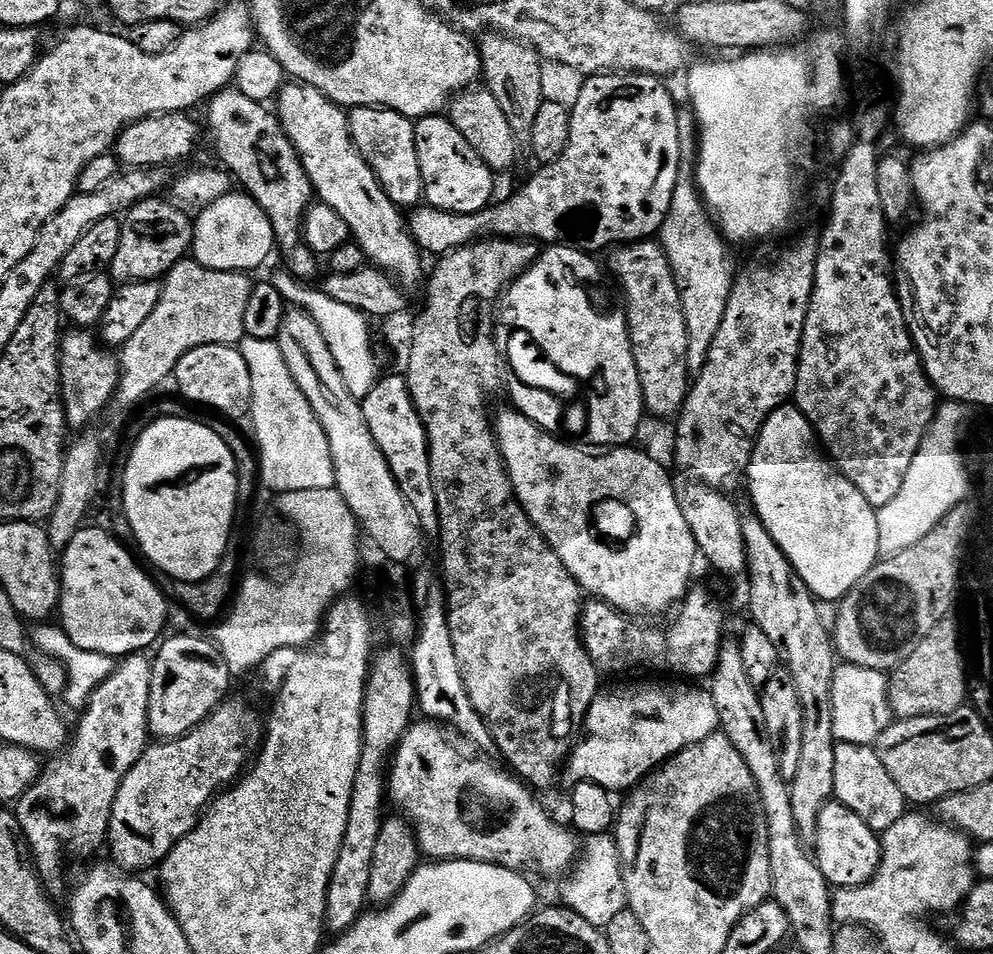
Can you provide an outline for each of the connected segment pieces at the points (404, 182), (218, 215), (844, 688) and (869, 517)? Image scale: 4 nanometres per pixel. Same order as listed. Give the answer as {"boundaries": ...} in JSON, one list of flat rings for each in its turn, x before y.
{"boundaries":[[[356,106,348,112,348,129,358,154,374,170,384,193,401,209,408,210,421,203,424,183,416,154,416,133,409,117,392,108]],[[229,190,224,196,217,198,207,207,203,209,199,214,200,217,195,217,194,220,194,231,192,234,192,247,190,249,191,255,194,259,204,267,213,268,215,271,234,271,242,273,251,273,251,268,256,268,259,264,264,264,268,260,268,255,271,254,272,250,274,251,274,245,276,244,276,238,274,230,271,228,270,218,267,217,266,213,263,212,262,206,258,204,254,197,248,195,244,190]],[[841,663,832,674,832,718,833,734,839,743,875,745,894,720,885,673]],[[785,402,764,417,746,465,746,481,748,480,748,492,752,495,752,504,756,507,755,515,788,557,800,581,817,601,839,602,853,586,865,579,863,576,868,571,872,572,877,567,881,559,877,509,866,502,862,490,858,490,854,482,845,478,831,459,819,460,819,456,822,456,822,452,814,443,812,424,801,414,795,403]]]}

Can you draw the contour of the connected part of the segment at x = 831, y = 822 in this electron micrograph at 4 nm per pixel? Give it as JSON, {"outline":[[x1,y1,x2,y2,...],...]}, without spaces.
{"outline":[[827,802,821,805,817,814,814,840,816,840,815,862,829,885,836,887,837,884,845,890,861,887,872,879,873,872,880,864,880,840,877,833,845,804]]}

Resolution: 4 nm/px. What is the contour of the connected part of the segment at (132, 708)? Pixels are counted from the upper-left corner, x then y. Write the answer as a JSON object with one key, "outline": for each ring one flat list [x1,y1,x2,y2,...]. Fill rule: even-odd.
{"outline":[[144,654,125,656,115,665,113,672,93,691,88,704,79,713,80,725,74,728,74,735,67,749,68,760,62,761,61,764,52,764,49,768,47,765,36,781,15,801,14,815,22,833,23,843,30,853,31,863,40,880,49,889,58,887,60,879,64,876,64,855,67,852,84,856,91,848,96,848,99,844,101,847,105,843,108,835,108,819,112,813,118,786,122,778,126,778,128,771,138,762,144,749,149,747,148,698,152,660,146,657]]}

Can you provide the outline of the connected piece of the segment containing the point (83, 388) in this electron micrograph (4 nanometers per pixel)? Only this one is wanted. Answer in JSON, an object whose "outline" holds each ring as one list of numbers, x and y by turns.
{"outline":[[70,331,63,333,60,342,60,398,64,401,65,421,80,430,111,405,120,378,120,362,115,355,111,356,111,351,101,347,91,331]]}

